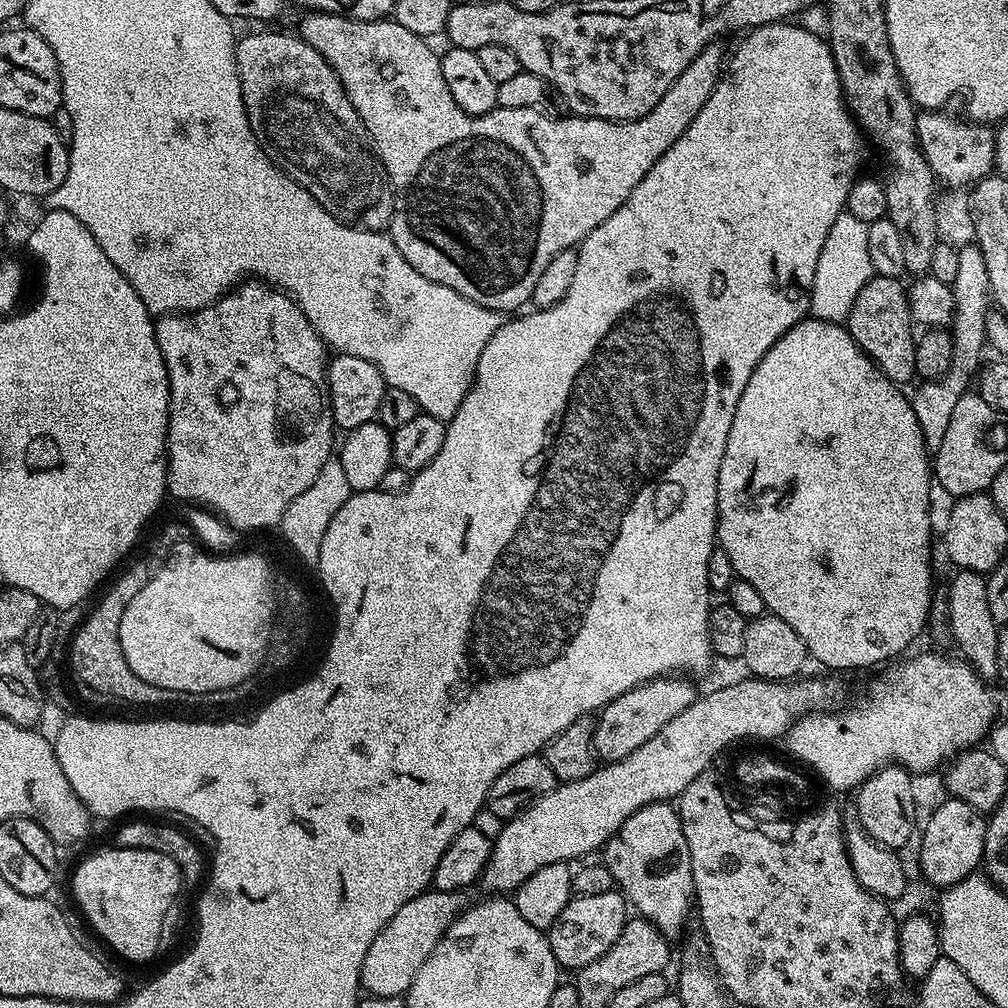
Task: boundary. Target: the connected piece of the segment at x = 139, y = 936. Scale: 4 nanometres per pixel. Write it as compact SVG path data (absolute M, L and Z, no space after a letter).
M109 846L88 856L72 876L72 892L92 928L128 960L152 960L164 944L164 923L180 896L180 868L158 850Z

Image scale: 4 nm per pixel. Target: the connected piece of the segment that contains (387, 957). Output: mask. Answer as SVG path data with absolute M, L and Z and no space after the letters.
M429 890L410 898L410 902L406 902L406 906L402 906L402 910L398 910L398 914L394 914L386 926L382 926L378 938L370 942L370 950L366 950L366 962L362 962L360 971L363 991L370 996L404 996L414 982L414 974L418 974L422 962L430 958L442 934L446 934L448 927L464 911L464 896L463 891Z

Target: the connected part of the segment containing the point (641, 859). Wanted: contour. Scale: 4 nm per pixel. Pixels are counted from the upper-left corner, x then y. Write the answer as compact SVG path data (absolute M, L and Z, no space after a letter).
M661 802L651 804L626 818L619 830L604 843L602 849L602 864L612 875L613 885L622 893L625 901L641 917L652 923L661 935L674 938L685 931L694 908L694 893L692 891L692 867L690 866L690 846L686 846L686 834L682 830L680 813L671 803Z

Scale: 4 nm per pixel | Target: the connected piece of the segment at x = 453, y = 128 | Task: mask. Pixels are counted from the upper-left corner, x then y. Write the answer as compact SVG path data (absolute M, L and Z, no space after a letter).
M308 12L305 20L301 22L298 35L301 40L305 40L336 72L336 79L344 87L344 93L350 98L358 118L364 123L365 130L368 131L368 139L372 141L373 148L380 158L380 165L384 168L388 176L388 183L392 185L394 192L394 210L392 212L392 222L390 225L390 235L392 241L396 244L397 250L414 266L418 274L422 274L428 280L435 284L441 284L446 288L452 288L462 298L474 302L479 308L485 308L487 312L505 314L512 312L515 308L520 308L523 304L527 305L532 299L532 291L538 283L538 278L542 278L542 270L550 266L550 262L558 253L567 248L576 248L580 241L586 239L593 230L602 222L606 222L630 198L634 186L646 178L646 174L686 134L686 126L698 118L698 110L706 106L714 86L720 81L722 69L726 64L726 52L724 56L723 43L713 42L682 70L682 74L662 94L662 102L650 110L641 120L586 120L582 116L565 115L563 118L551 120L534 110L506 110L502 107L495 107L492 111L487 112L484 116L467 116L464 111L454 102L449 88L446 86L446 78L442 78L442 66L440 65L440 56L432 53L432 48L427 39L423 36L410 34L406 26L399 24L395 18L385 18L383 20L368 20L359 22L356 20L347 20L344 16L331 16L328 12Z

